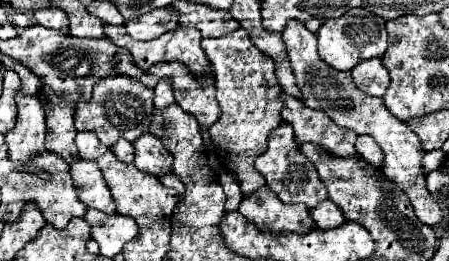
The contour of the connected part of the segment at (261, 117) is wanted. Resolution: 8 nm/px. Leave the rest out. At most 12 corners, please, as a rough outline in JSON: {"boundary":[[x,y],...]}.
{"boundary":[[245,29],[201,47],[213,63],[215,155],[243,195],[283,101]]}

